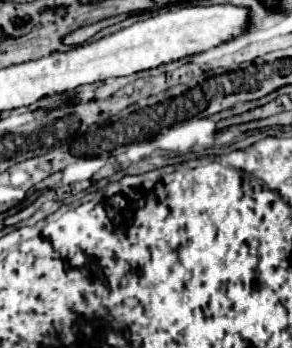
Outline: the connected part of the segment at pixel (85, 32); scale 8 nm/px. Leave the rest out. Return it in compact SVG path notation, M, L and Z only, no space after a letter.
M110 17L110 19L102 19L102 21L98 21L98 23L86 25L86 27L80 27L78 31L72 31L70 35L66 35L66 39L62 39L62 43L68 45L68 47L82 45L82 43L86 43L92 35L96 35L100 29L104 29L104 27L108 27L108 25L114 25L114 17Z

